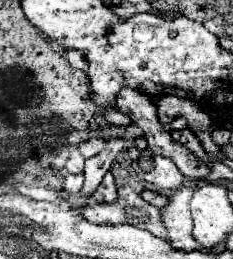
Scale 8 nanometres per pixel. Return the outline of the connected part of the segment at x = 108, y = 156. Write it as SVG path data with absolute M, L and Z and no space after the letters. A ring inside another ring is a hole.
M120 137L116 139L108 139L106 141L106 149L102 149L102 153L98 153L96 157L86 161L86 169L84 169L84 185L80 191L82 199L92 197L92 193L96 191L96 187L100 185L100 181L104 179L106 171L110 169L112 161L116 159L116 153L124 149L124 141Z

